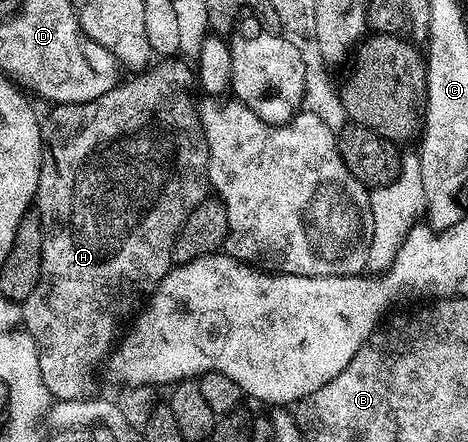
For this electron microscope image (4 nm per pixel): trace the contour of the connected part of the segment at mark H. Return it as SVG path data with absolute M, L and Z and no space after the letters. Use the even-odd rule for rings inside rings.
M160 58L147 70L128 79L132 80L125 84L124 81L117 82L110 90L106 90L106 94L102 94L102 98L94 98L81 104L55 105L51 109L53 112L48 117L43 117L40 125L42 151L34 208L40 213L42 222L42 274L38 278L38 286L34 286L34 290L22 301L22 328L31 334L38 346L38 368L42 370L46 390L56 400L82 400L89 395L88 367L99 356L109 353L121 331L120 323L124 319L127 321L141 307L145 297L157 288L160 279L173 267L172 251L176 249L176 235L182 230L190 210L197 208L210 192L208 144L204 140L204 127L200 124L198 100L192 97L192 87L195 89L198 84L193 65L184 58Z

